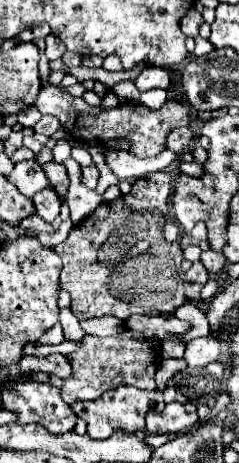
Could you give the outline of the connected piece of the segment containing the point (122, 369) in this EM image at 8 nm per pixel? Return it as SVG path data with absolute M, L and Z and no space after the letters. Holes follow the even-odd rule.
M152 326L146 328L146 344L140 338L130 338L130 342L110 336L110 338L98 338L98 336L84 336L80 342L80 348L66 356L72 374L64 380L60 388L60 396L66 404L74 404L78 400L96 400L104 390L112 386L126 384L144 390L156 390L154 374L156 368L162 362L160 356L160 340L156 336L156 330ZM80 384L86 384L90 390L80 390Z

